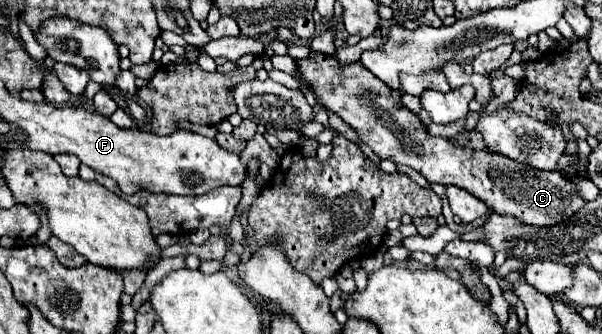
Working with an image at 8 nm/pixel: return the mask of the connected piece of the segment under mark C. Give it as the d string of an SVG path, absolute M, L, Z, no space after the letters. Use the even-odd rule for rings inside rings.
M313 52L307 60L297 60L297 66L299 74L315 88L317 100L329 112L343 118L379 158L405 164L421 172L429 182L443 186L455 184L485 202L493 212L513 216L529 226L555 226L569 220L585 206L577 186L559 172L525 168L515 160L485 150L477 152L471 148L457 148L447 138L429 136L417 114L399 104L401 96L391 92L385 82L365 70L361 62L343 66L333 56Z

